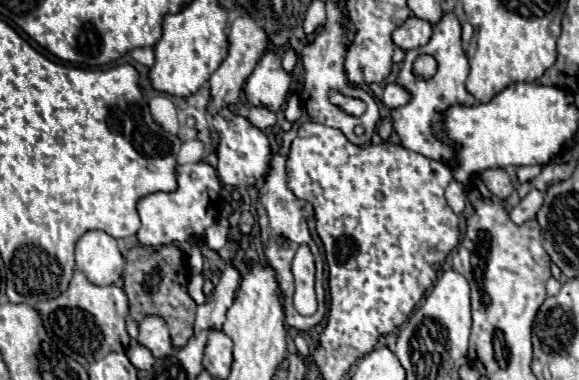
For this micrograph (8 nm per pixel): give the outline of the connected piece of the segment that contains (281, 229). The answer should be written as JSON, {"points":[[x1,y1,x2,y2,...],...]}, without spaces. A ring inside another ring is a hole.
{"points":[[270,163,270,171,266,175,264,185,259,189,258,205,258,225,262,229,262,243,264,243,264,253,268,259,268,265,272,265,278,273,278,281,280,281,280,289,284,293,284,311,286,311,286,323,290,327,294,327,296,331,308,331,314,325,318,325,326,313,326,305,324,305,324,285,322,285,322,277,324,276,324,257,316,243,310,237,308,231,308,217,314,215,314,209,308,201,300,201,288,187,286,187,286,169,280,165,280,169,276,167,276,163],[308,243,315,260,315,277,316,277,316,297,318,297,318,311,312,317,302,317,298,311,294,311,292,305,292,295,294,295,294,277,292,277,292,259,296,249]]}

